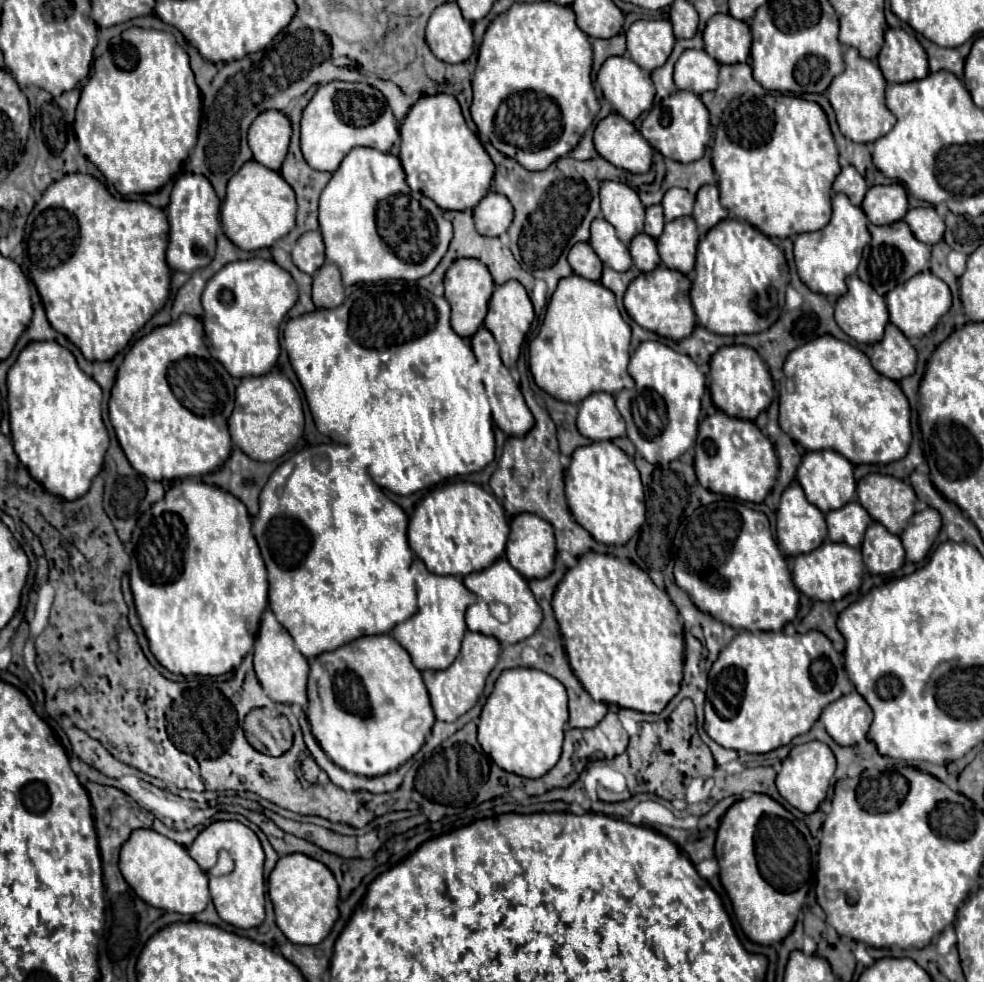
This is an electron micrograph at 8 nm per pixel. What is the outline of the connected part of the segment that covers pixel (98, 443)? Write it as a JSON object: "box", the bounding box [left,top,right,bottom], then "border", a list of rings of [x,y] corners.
{"box":[8,341,110,501],"border":[[[32,341],[32,343],[28,343],[28,345],[20,351],[16,363],[10,367],[10,371],[8,371],[8,407],[10,407],[10,427],[12,427],[14,451],[16,451],[18,459],[20,459],[20,463],[30,471],[30,475],[32,475],[38,483],[44,485],[44,489],[46,489],[48,493],[60,495],[60,497],[64,497],[64,499],[68,499],[68,501],[78,499],[78,497],[82,497],[82,495],[88,491],[88,487],[90,487],[94,475],[102,469],[104,453],[106,453],[110,441],[108,441],[108,431],[106,431],[106,427],[104,427],[104,423],[102,423],[102,409],[100,409],[100,405],[102,405],[102,389],[100,389],[100,385],[98,385],[90,375],[86,375],[86,373],[78,367],[76,357],[74,357],[72,353],[70,353],[66,347],[58,345],[56,341]]]}

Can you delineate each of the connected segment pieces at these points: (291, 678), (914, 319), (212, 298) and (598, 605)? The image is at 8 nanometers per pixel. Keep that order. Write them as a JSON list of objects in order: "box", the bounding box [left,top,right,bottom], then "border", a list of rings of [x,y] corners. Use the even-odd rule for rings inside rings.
[{"box":[254,629,308,707],"border":[[[270,629],[258,631],[256,643],[254,643],[254,671],[272,701],[280,701],[280,703],[288,703],[288,705],[296,703],[300,707],[306,707],[306,703],[308,703],[308,697],[306,697],[308,661],[294,647],[290,633],[286,633],[284,629],[282,631],[270,631]]]},{"box":[886,271,952,337],"border":[[[922,271],[914,275],[910,281],[904,281],[902,285],[896,285],[888,295],[886,295],[886,305],[890,313],[890,321],[906,333],[906,337],[924,337],[928,335],[938,319],[950,309],[952,305],[952,295],[948,285],[936,277],[932,271]]]},{"box":[202,257,296,377],"border":[[[254,257],[224,265],[202,293],[202,323],[210,355],[222,361],[232,377],[268,373],[280,355],[280,323],[296,299],[296,281],[274,261]]]},{"box":[552,551,684,713],"border":[[[588,551],[588,553],[578,557],[578,563],[572,569],[568,569],[566,575],[562,577],[562,581],[558,583],[558,587],[554,591],[552,607],[554,607],[556,621],[560,625],[560,633],[562,633],[562,639],[564,639],[564,649],[566,649],[568,663],[570,663],[574,675],[578,677],[578,681],[584,685],[584,689],[590,693],[590,697],[594,701],[602,701],[602,703],[608,703],[608,705],[618,705],[618,707],[634,709],[634,711],[642,711],[642,713],[660,713],[666,707],[666,703],[678,693],[680,681],[682,681],[682,665],[684,665],[684,635],[682,635],[682,625],[680,625],[680,619],[678,619],[678,609],[670,601],[668,593],[664,589],[656,587],[654,581],[648,577],[648,573],[644,573],[642,569],[638,569],[632,563],[618,561],[614,555],[604,555],[604,553]]]}]

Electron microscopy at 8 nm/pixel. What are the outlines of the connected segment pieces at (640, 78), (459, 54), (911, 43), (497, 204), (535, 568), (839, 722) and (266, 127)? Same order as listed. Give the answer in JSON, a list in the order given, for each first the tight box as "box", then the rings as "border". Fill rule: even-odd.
[{"box":[596,55,656,121],"border":[[[622,55],[622,57],[608,57],[598,75],[596,75],[596,83],[600,85],[604,97],[610,101],[612,109],[616,113],[620,113],[624,119],[628,121],[634,121],[638,119],[642,113],[646,113],[652,105],[652,99],[654,99],[654,93],[656,93],[656,87],[650,79],[650,73],[644,71],[642,67],[638,67],[630,57]]]},{"box":[426,3,472,63],"border":[[[444,3],[434,9],[426,25],[426,43],[446,63],[462,63],[472,55],[472,27],[456,3]]]},{"box":[878,29,928,83],"border":[[[888,29],[878,55],[880,69],[888,83],[906,83],[928,75],[928,57],[918,39],[904,29]]]},{"box":[474,191,512,237],"border":[[[488,191],[474,207],[474,223],[478,233],[488,237],[502,235],[512,223],[512,205],[506,195]]]},{"box":[506,513,554,579],"border":[[[520,513],[510,521],[506,557],[526,579],[546,577],[554,569],[554,529],[532,513]]]},{"box":[820,691,872,745],"border":[[[852,691],[830,703],[822,711],[820,721],[838,745],[854,745],[866,737],[872,723],[872,709],[858,691]]]},{"box":[248,109,290,171],"border":[[[276,109],[260,113],[248,129],[248,145],[254,153],[254,159],[268,169],[278,171],[286,157],[290,135],[290,121],[284,113]]]}]

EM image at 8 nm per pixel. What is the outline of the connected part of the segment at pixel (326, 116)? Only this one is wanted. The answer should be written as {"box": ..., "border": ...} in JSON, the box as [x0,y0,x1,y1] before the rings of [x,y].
{"box":[300,81,398,173],"border":[[[330,81],[318,87],[310,103],[302,111],[300,121],[300,149],[306,163],[312,169],[334,173],[344,159],[344,155],[356,147],[372,147],[378,151],[390,151],[398,141],[398,123],[386,97],[372,85],[350,83],[350,81]]]}

